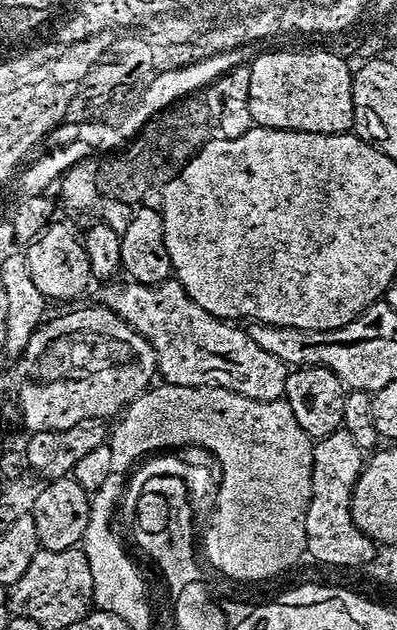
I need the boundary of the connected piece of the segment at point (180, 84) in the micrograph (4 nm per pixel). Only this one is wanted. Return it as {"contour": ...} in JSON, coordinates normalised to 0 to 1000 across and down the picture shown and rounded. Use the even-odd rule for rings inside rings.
{"contour":[[[758,51],[688,52],[662,60],[642,60],[607,70],[587,78],[521,90],[501,98],[456,105],[451,110],[431,110],[390,122],[375,135],[348,148],[338,157],[340,165],[332,175],[320,176],[300,194],[227,194],[212,190],[199,195],[161,195],[134,203],[113,219],[113,229],[121,237],[146,235],[164,229],[184,225],[209,225],[222,229],[239,241],[280,241],[285,235],[297,237],[312,230],[312,225],[327,224],[338,214],[365,200],[370,190],[385,187],[390,181],[436,162],[456,156],[499,148],[514,141],[539,125],[557,122],[587,106],[602,106],[635,100],[662,86],[690,86],[698,83],[738,83],[741,86],[763,86],[778,76],[776,59]]]}

